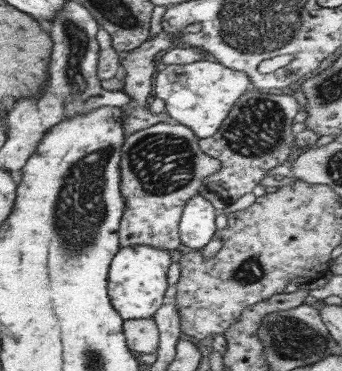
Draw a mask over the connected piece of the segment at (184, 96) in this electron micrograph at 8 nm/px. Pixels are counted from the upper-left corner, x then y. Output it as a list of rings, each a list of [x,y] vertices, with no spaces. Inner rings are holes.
[[[198,60],[182,65],[166,65],[154,77],[152,98],[164,102],[168,117],[188,127],[193,135],[207,138],[217,133],[235,102],[248,89],[248,81],[245,73],[224,67],[218,62]]]

